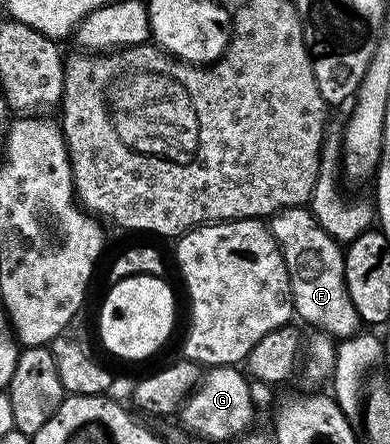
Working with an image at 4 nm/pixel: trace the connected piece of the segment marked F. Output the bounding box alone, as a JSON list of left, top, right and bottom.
[268,206,363,341]

